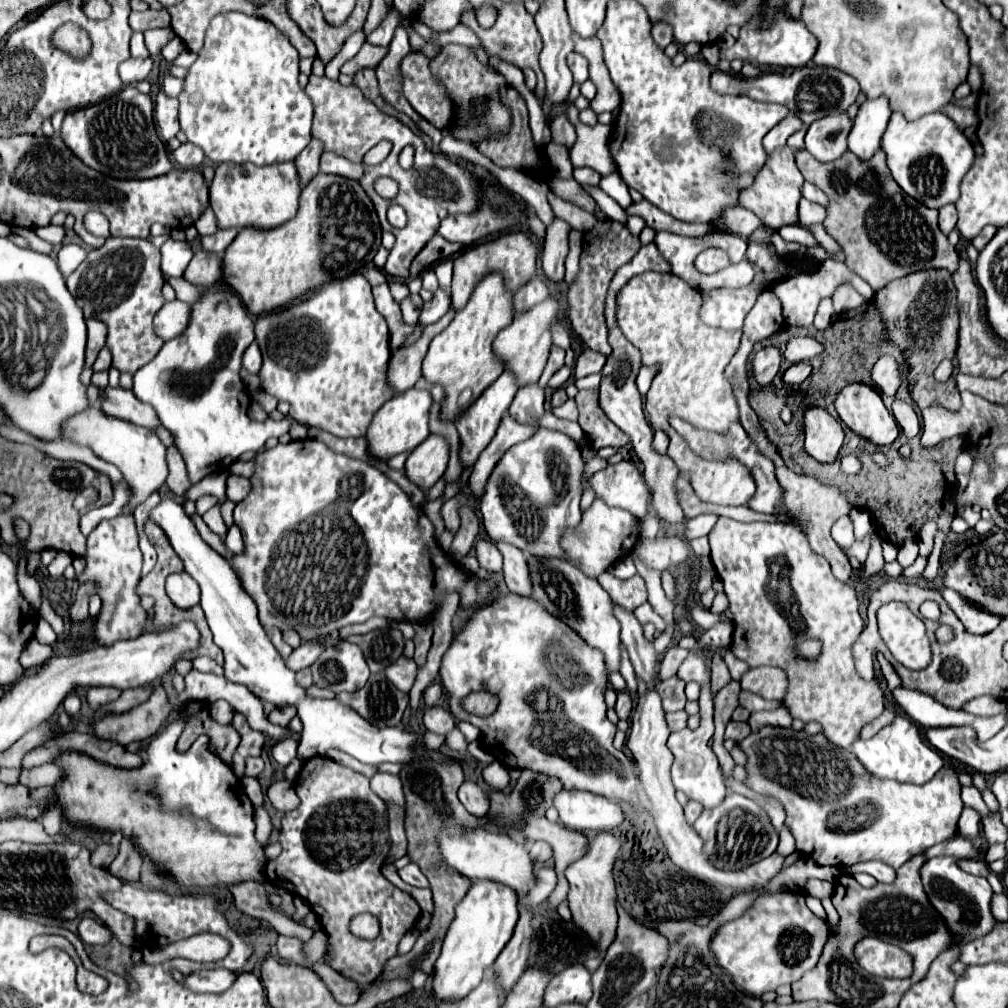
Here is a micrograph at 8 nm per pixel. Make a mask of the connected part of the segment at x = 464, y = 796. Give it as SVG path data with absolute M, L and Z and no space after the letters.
M464 782L464 784L460 786L460 790L458 790L458 798L460 798L460 802L464 804L464 808L466 808L468 812L472 812L472 816L484 818L484 816L488 814L490 804L488 804L488 798L484 796L484 790L482 790L478 784L474 784L474 782Z

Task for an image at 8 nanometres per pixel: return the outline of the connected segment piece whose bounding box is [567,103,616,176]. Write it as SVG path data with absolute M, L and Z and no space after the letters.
M571 103L567 110L567 116L574 124L576 134L578 134L578 140L570 152L570 160L572 160L574 168L590 166L596 172L600 172L602 176L614 172L616 164L608 152L608 138L610 138L612 128L604 126L604 124L596 124L596 126L582 124L578 115L579 111L574 103Z

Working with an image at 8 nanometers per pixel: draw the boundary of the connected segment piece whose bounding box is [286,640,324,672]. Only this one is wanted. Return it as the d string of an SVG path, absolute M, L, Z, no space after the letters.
M308 640L308 642L302 642L302 644L290 654L290 658L286 660L286 664L288 664L288 668L292 668L292 670L298 672L298 670L304 670L304 668L312 666L322 652L324 652L324 646L322 646L320 642Z

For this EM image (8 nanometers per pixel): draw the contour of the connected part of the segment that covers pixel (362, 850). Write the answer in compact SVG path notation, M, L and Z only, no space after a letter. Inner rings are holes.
M314 756L304 762L300 776L294 780L296 794L300 798L300 806L292 812L286 812L280 828L280 844L282 854L274 860L266 862L266 868L274 872L274 876L288 884L288 890L300 898L304 898L310 908L318 914L324 932L328 934L328 954L324 962L338 970L344 976L354 978L360 988L376 982L384 972L384 964L398 956L398 944L402 936L418 922L420 906L416 900L404 890L396 888L390 880L386 880L380 872L380 864L384 854L388 852L388 812L384 800L370 790L368 778L360 772L354 772L326 756ZM360 912L370 912L380 920L380 934L376 940L362 940L348 932L348 922L352 916Z

